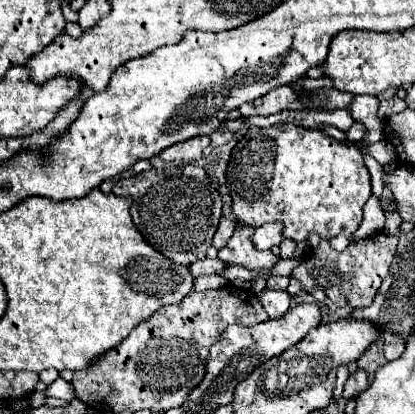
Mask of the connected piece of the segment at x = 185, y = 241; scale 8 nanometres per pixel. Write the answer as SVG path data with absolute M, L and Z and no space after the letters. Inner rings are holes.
M185 165L179 175L167 175L165 171L151 169L117 181L113 193L133 199L133 223L159 253L181 265L189 265L205 257L221 219L221 197L209 183L205 169Z

